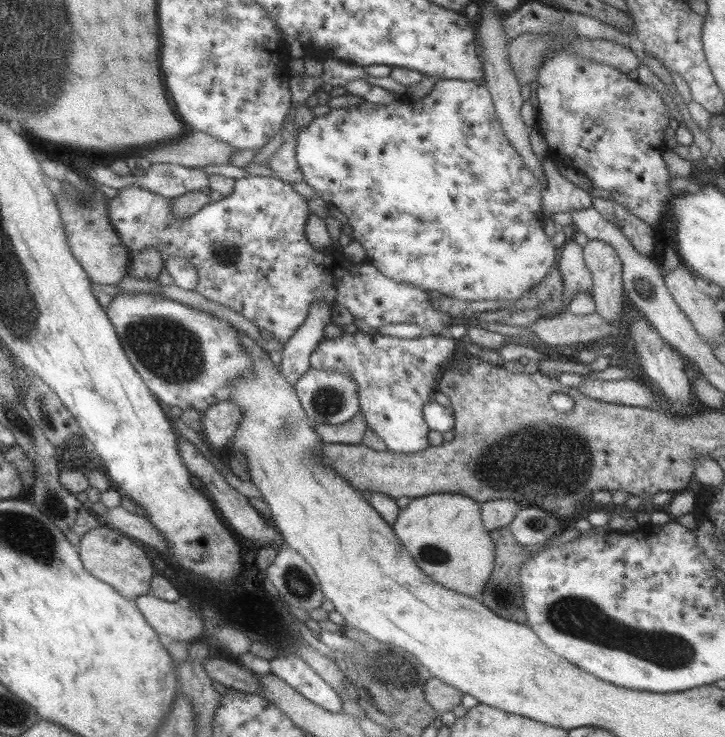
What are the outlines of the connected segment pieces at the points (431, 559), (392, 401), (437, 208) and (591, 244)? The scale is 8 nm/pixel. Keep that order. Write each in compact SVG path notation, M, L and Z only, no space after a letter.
M443 492L411 499L391 526L415 565L432 582L478 598L494 570L494 545L482 526L480 503L465 494Z
M361 330L357 333L345 333L334 340L323 338L312 350L309 356L309 366L323 371L335 371L344 375L351 375L357 385L357 401L359 401L359 415L363 415L363 421L367 428L381 440L391 451L403 454L413 454L430 446L427 440L429 428L425 424L422 410L435 391L441 364L449 362L449 356L454 354L456 339L446 335L427 335L414 339L397 338L383 334L367 334Z
M439 79L433 84L431 92L421 99L411 98L411 96L400 96L394 102L389 104L372 104L371 102L366 102L363 100L361 104L348 105L343 108L329 108L329 111L322 114L321 116L313 116L311 122L307 126L303 126L301 130L296 131L298 138L295 138L295 161L297 162L297 167L299 172L303 173L303 181L313 188L315 196L320 196L323 201L325 201L329 207L335 207L341 213L343 213L347 218L347 224L351 226L353 232L352 240L356 240L361 244L365 251L365 261L371 263L375 266L380 273L383 273L385 277L399 283L405 283L408 285L415 285L421 287L421 289L426 290L431 294L432 292L439 292L441 295L447 296L449 298L455 298L463 302L473 302L473 301L513 301L518 300L525 291L531 289L535 283L541 281L547 271L555 264L558 256L559 249L556 249L551 244L551 239L546 238L546 234L542 231L542 221L544 219L541 213L540 206L540 192L542 187L537 178L531 174L531 172L522 164L521 158L515 153L515 148L509 144L509 140L505 138L503 130L501 130L501 124L497 120L493 104L484 84L478 84L477 82L467 82L459 81L456 79Z
M589 239L582 248L582 258L592 276L589 294L595 306L594 312L607 321L617 320L628 306L618 254L609 243Z

